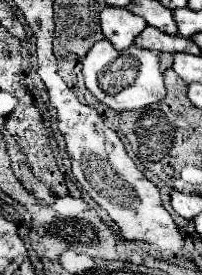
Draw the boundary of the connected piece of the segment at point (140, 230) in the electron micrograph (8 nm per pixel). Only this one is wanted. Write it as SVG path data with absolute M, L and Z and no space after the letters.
M36 39L38 75L50 95L50 103L56 109L58 131L66 143L66 153L72 159L72 175L86 189L86 193L110 215L110 219L120 227L120 233L130 241L154 243L162 251L176 255L182 249L182 235L176 229L170 213L164 209L158 187L148 181L136 163L128 157L118 135L108 129L96 109L82 105L78 97L66 87L62 77L56 73L56 59L46 59L46 43Z

